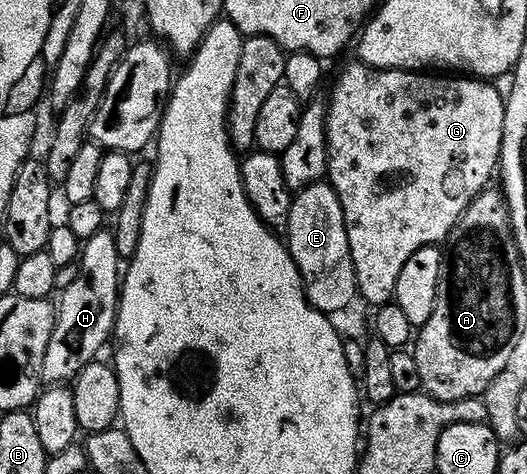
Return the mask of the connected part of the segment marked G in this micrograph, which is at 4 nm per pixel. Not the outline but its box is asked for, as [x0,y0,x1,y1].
[326,62,505,306]

